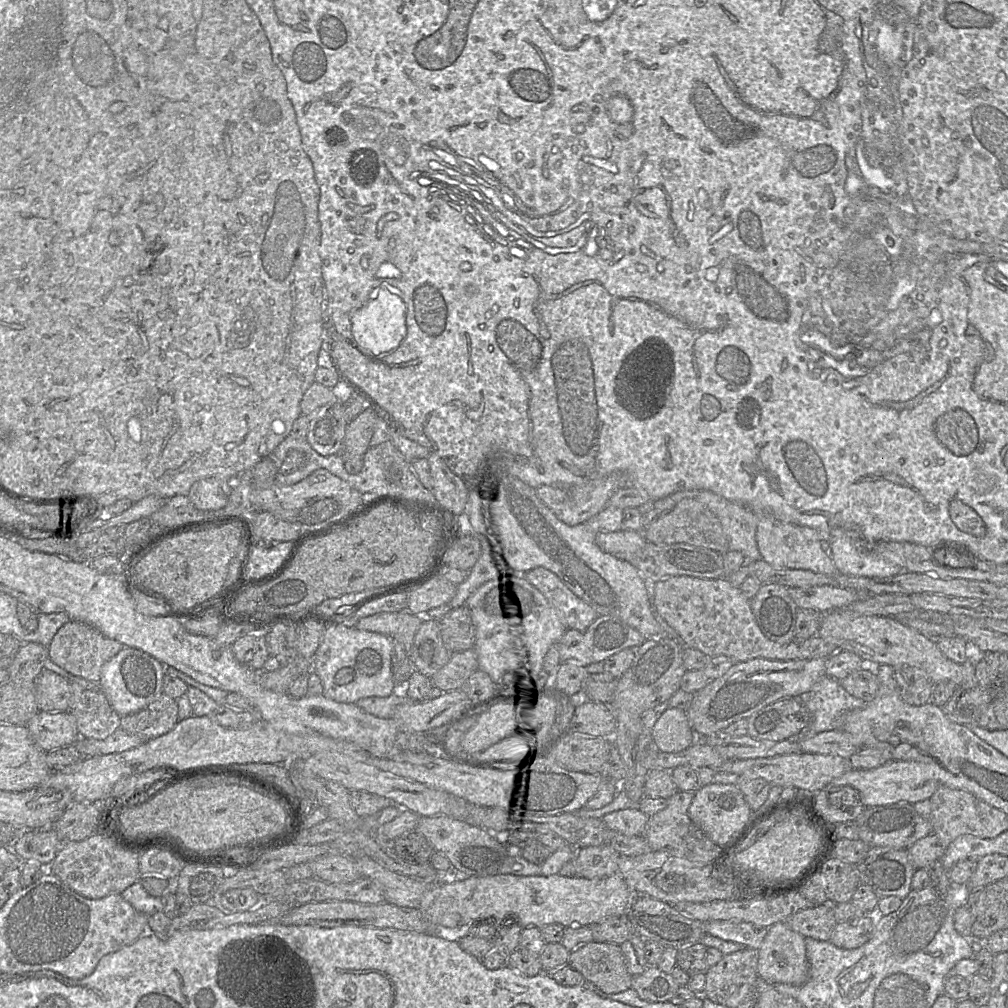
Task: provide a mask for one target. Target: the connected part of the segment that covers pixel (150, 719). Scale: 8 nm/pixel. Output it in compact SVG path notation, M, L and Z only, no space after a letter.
M162 694L145 708L121 716L120 727L147 741L170 731L178 722L176 699Z

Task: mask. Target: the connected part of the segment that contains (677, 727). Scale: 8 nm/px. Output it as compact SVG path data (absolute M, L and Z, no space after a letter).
M670 707L655 722L651 735L658 750L666 753L687 749L697 739L686 711Z

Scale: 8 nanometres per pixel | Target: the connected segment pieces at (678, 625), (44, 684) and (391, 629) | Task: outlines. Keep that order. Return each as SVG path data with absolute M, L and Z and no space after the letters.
M666 577L655 585L654 604L657 613L681 637L683 646L698 649L711 658L725 655L736 662L754 658L807 660L828 658L838 651L836 644L818 635L788 644L779 644L768 639L755 620L750 600L738 587L732 586L727 578Z
M43 669L35 679L35 696L39 711L68 711L71 687L69 680Z
M402 610L399 612L382 612L361 618L355 625L358 630L380 633L401 642L411 660L414 636L422 623L422 617Z

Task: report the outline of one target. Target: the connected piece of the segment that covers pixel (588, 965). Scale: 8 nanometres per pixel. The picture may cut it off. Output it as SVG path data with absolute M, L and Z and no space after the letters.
M591 941L570 952L569 965L607 994L631 988L633 977L627 970L620 945Z

